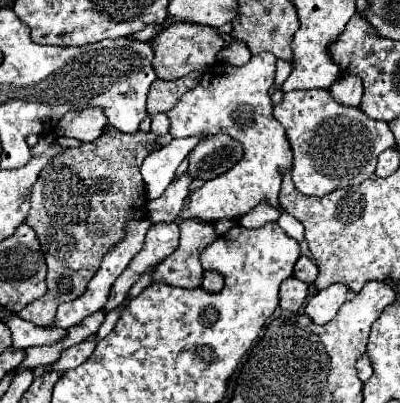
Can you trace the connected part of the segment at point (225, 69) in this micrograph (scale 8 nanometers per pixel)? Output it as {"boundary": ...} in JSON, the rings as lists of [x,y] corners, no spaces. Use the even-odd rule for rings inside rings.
{"boundary":[[[259,54],[257,58],[253,56],[245,66],[217,62],[203,74],[195,90],[183,94],[181,102],[167,112],[171,120],[169,134],[173,138],[197,134],[211,136],[225,132],[233,138],[239,138],[245,146],[245,158],[237,162],[237,166],[189,192],[189,202],[179,212],[181,220],[239,220],[245,212],[263,200],[267,200],[271,206],[279,206],[277,196],[281,190],[281,172],[293,164],[293,154],[283,126],[273,116],[273,104],[269,98],[269,90],[275,78],[275,62],[277,58],[271,54]],[[255,60],[259,62],[255,64]]]}

